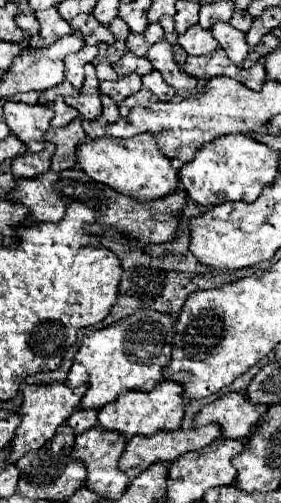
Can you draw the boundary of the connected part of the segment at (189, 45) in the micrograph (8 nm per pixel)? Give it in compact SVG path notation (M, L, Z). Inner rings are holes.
M195 25L187 33L179 37L179 45L187 51L187 55L207 55L217 49L217 41L213 41L213 35L209 29L201 29L201 25Z

